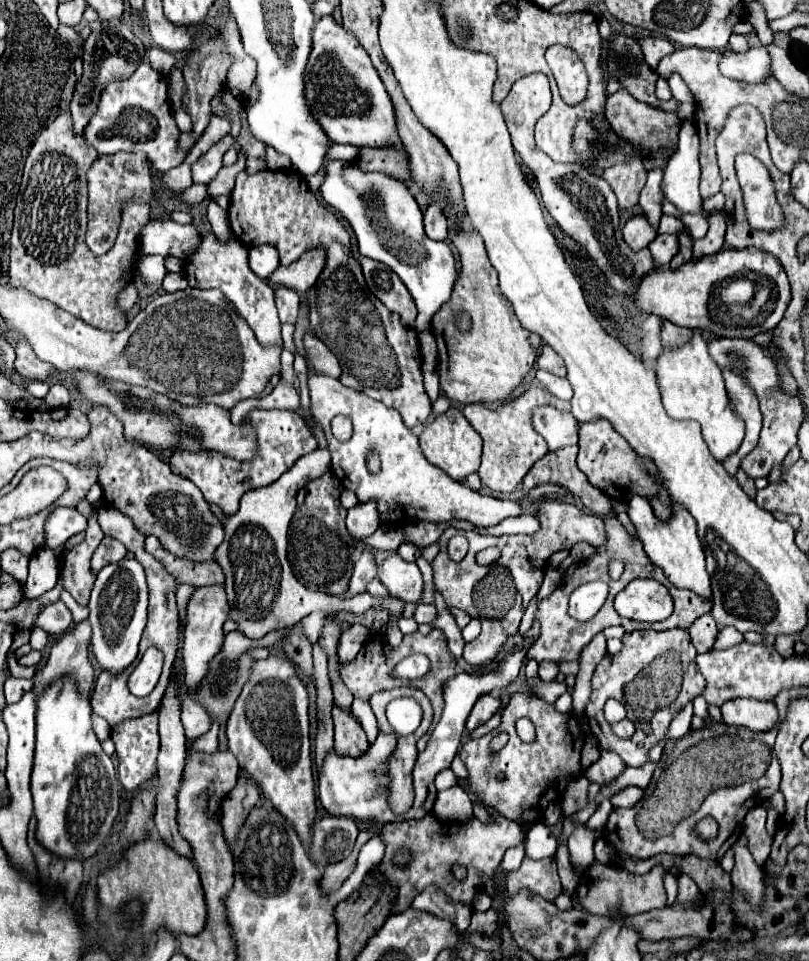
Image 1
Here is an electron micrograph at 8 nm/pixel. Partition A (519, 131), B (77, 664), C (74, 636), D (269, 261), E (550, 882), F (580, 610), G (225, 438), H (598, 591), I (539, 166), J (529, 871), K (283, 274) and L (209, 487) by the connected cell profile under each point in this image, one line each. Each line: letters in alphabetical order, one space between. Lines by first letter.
A I
B C
D
E J
F H
G
K
L

